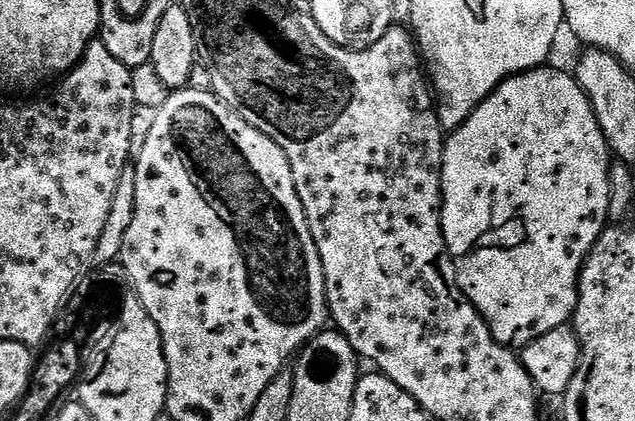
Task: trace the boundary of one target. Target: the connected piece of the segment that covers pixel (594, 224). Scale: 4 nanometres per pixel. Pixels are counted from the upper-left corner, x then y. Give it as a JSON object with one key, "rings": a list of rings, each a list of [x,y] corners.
{"rings":[[[546,64],[539,66],[535,70],[524,70],[521,74],[515,74],[512,78],[506,78],[491,92],[491,96],[487,96],[483,100],[483,104],[479,104],[479,108],[475,108],[475,112],[471,112],[471,116],[467,116],[467,120],[458,130],[452,131],[445,140],[445,155],[443,156],[443,164],[441,165],[441,227],[443,228],[443,236],[445,237],[445,246],[449,249],[449,254],[453,257],[455,264],[455,272],[459,280],[459,288],[467,296],[467,300],[471,300],[471,304],[483,316],[483,320],[489,326],[490,332],[495,336],[495,340],[499,344],[510,348],[520,348],[531,344],[531,340],[539,340],[539,336],[551,332],[551,328],[559,328],[566,325],[573,317],[573,310],[577,306],[577,281],[581,275],[581,269],[585,263],[585,257],[591,252],[591,248],[595,244],[595,240],[599,240],[599,236],[604,232],[609,217],[609,201],[611,200],[611,184],[609,183],[609,167],[611,165],[611,151],[607,140],[603,136],[603,132],[599,128],[599,120],[595,116],[595,112],[591,108],[591,100],[583,92],[583,88],[578,84],[576,77],[572,73],[564,74],[561,70],[552,70],[552,65]]]}

